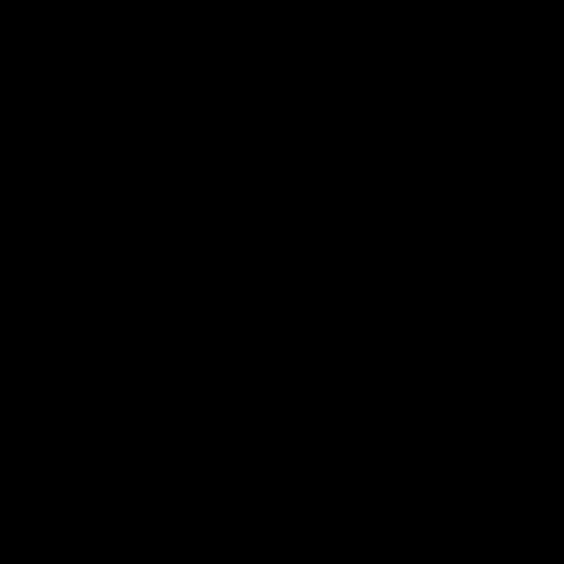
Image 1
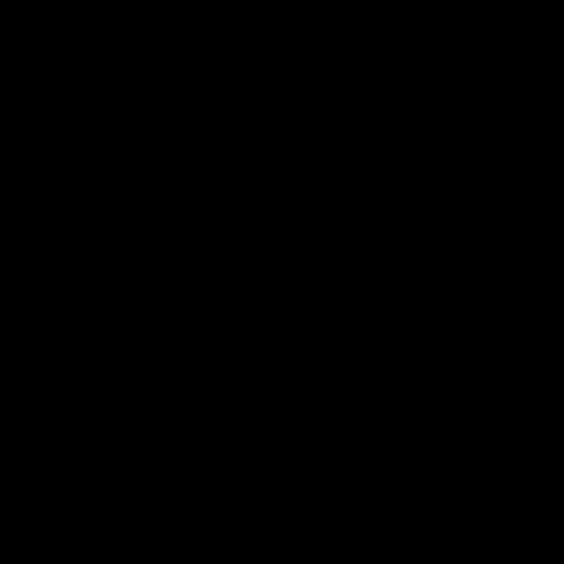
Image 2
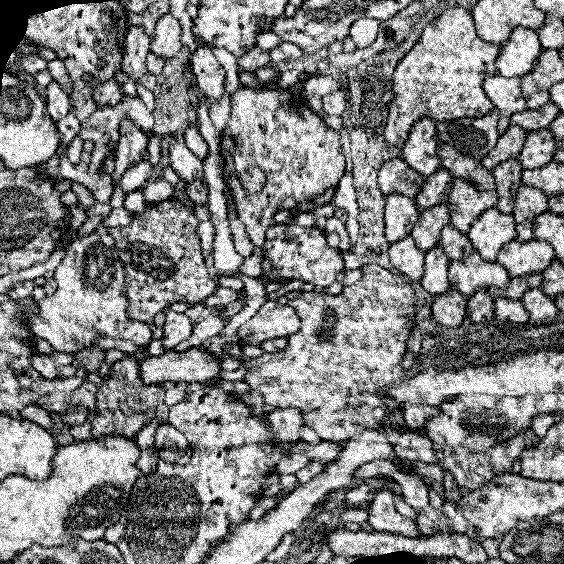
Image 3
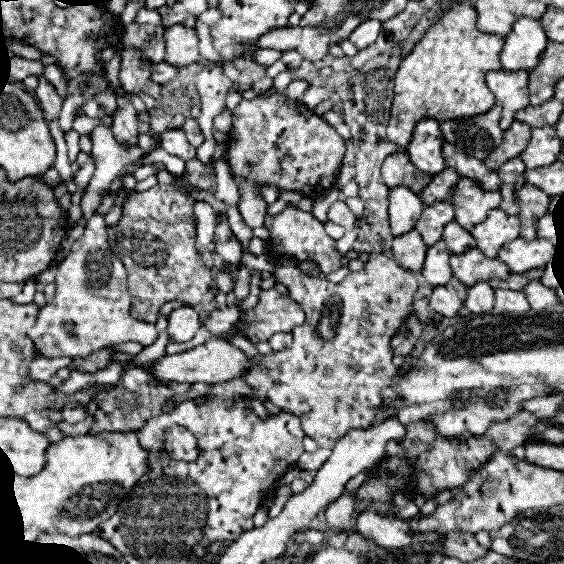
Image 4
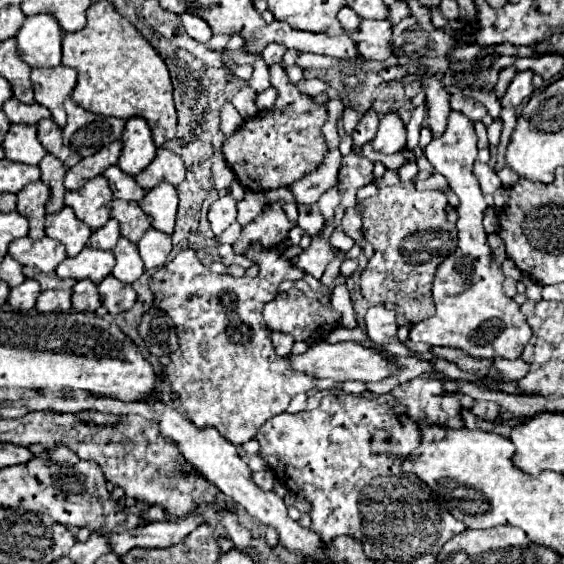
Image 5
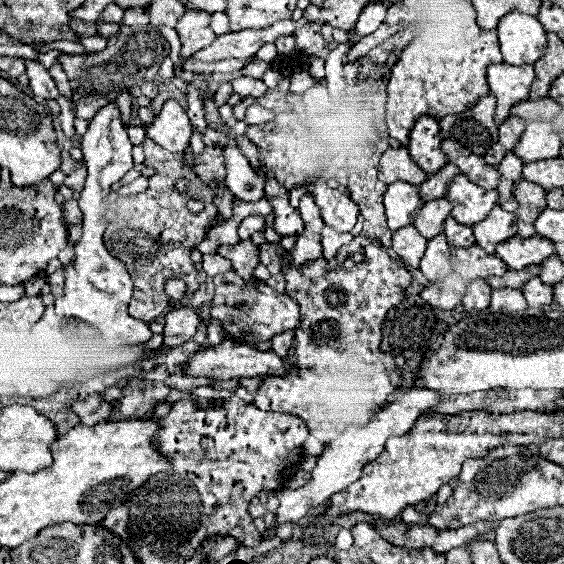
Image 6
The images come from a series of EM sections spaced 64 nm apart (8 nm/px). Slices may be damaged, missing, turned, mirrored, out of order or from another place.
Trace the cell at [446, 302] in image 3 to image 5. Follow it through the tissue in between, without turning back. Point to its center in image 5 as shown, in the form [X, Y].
[115, 297]

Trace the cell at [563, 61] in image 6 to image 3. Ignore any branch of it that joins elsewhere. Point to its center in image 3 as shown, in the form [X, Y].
[550, 70]

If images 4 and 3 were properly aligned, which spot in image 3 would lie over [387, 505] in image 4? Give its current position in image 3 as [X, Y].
[400, 495]

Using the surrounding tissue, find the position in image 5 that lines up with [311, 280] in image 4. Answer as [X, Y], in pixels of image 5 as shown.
[252, 280]

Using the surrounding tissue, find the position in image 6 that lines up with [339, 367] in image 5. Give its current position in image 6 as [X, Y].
[224, 367]

